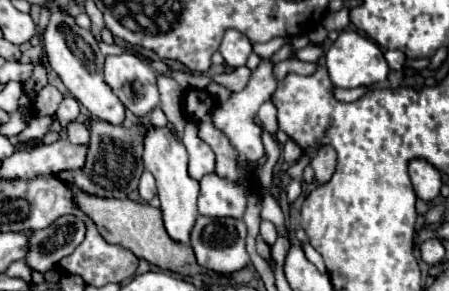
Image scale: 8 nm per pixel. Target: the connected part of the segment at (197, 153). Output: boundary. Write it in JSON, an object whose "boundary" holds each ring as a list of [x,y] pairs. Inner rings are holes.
{"boundary":[[[186,119],[182,143],[186,145],[188,155],[190,155],[188,173],[190,173],[194,179],[200,181],[204,175],[210,175],[210,173],[216,171],[214,151],[198,137],[198,123],[196,123],[196,121]]]}

